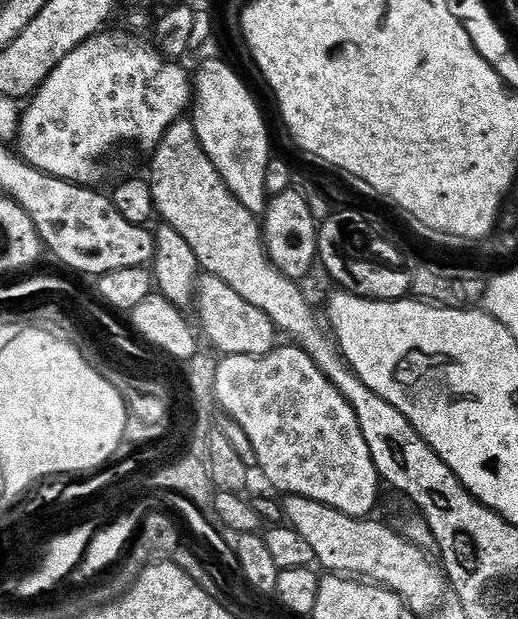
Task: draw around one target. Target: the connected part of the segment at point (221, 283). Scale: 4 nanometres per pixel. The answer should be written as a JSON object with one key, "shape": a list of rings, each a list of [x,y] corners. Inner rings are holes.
{"shape":[[[210,276],[200,277],[194,309],[199,310],[197,326],[202,337],[207,337],[220,350],[220,355],[265,356],[277,345],[277,331],[273,320],[269,320],[269,316],[265,316],[261,308],[253,308],[249,300],[237,296],[237,292],[233,292],[233,288],[225,284],[225,280]]]}

